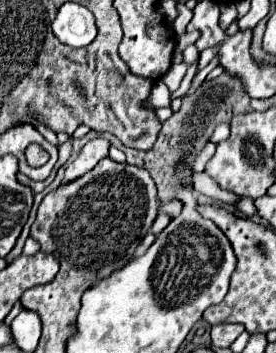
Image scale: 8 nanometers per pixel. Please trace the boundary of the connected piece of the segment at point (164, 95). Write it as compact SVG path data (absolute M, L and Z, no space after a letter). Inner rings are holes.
M157 81L157 83L153 85L147 105L153 107L153 109L159 109L159 107L171 107L171 93L169 93L169 89L167 89L167 85L165 85L163 81Z

